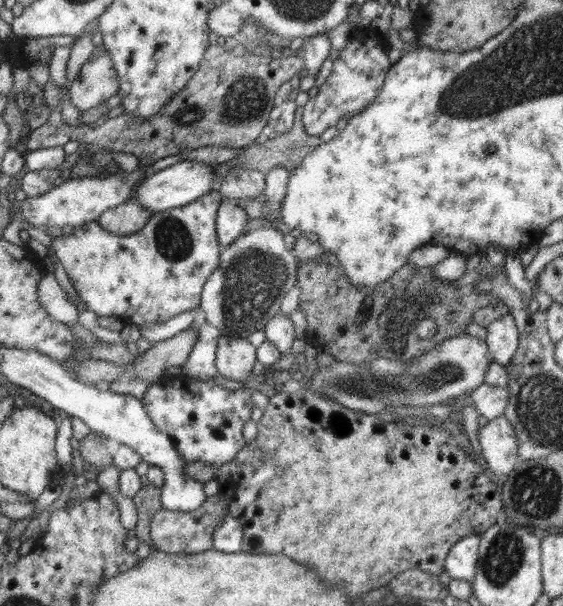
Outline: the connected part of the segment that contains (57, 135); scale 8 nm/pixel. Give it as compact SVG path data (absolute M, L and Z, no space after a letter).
M209 44L195 74L157 114L140 120L121 113L101 125L70 126L61 119L64 104L61 100L50 111L45 124L29 131L27 152L63 147L69 140L77 140L80 145L89 147L89 154L99 149L109 149L115 153L133 155L140 166L149 167L157 160L201 147L243 149L254 144L263 127L268 124L280 86L303 68L304 60L300 53L271 58L264 53L255 54L242 44L230 51L218 44Z

